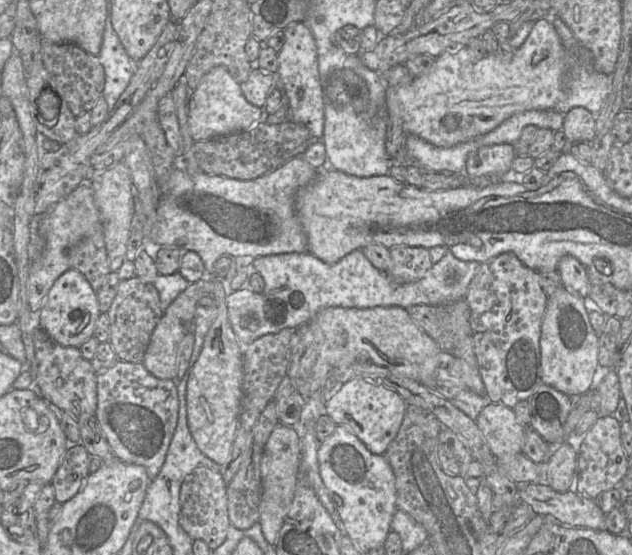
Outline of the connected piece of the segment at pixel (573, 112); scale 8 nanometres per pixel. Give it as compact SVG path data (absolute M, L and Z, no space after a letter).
M583 107L572 108L564 115L562 130L570 144L594 140L597 135L595 116Z

